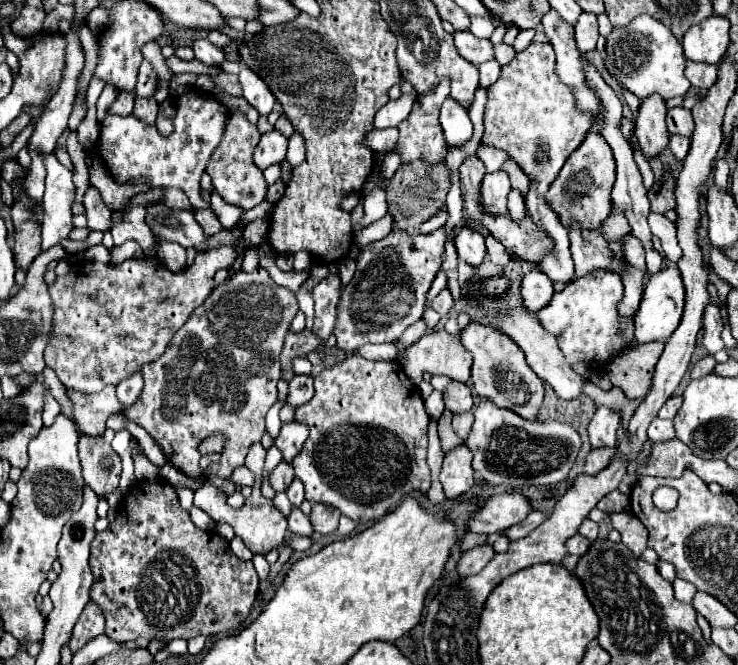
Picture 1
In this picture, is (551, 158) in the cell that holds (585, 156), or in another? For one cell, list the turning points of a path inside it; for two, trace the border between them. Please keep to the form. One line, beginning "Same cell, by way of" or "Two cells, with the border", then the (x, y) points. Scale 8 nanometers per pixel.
Two cells, with the border (549, 186), (557, 179), (557, 174), (565, 165), (565, 162), (568, 161), (569, 156), (579, 149), (579, 146), (585, 141), (590, 131)

